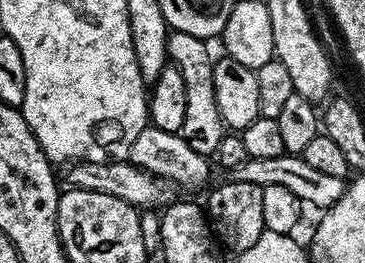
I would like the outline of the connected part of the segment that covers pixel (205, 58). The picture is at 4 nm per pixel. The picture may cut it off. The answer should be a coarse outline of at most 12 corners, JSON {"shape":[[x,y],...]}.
{"shape":[[170,32],[167,57],[183,75],[181,138],[216,154],[227,135],[215,104],[214,54]]}

